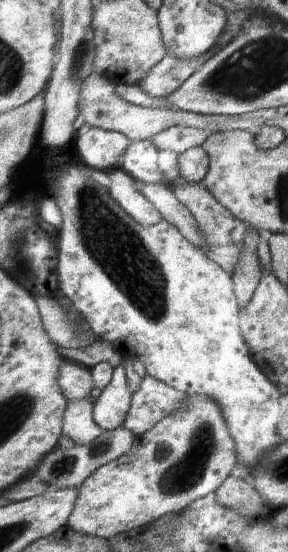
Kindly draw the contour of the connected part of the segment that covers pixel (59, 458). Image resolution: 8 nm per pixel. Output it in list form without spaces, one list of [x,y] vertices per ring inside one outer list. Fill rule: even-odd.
[[[122,425],[112,430],[103,431],[103,435],[91,445],[71,447],[71,449],[61,449],[57,447],[52,451],[40,466],[36,467],[33,477],[44,481],[46,485],[53,488],[72,488],[79,487],[91,476],[95,471],[99,470],[101,466],[112,462],[114,459],[124,456],[133,445],[135,435]]]

